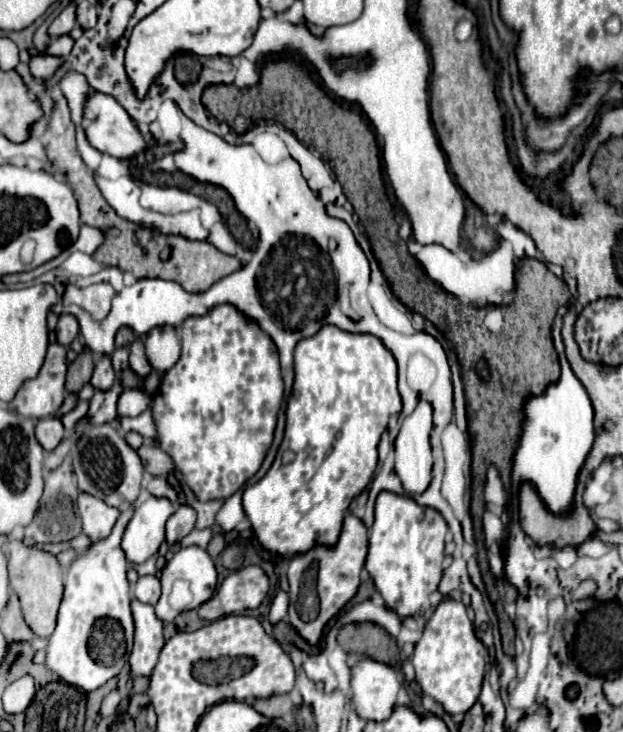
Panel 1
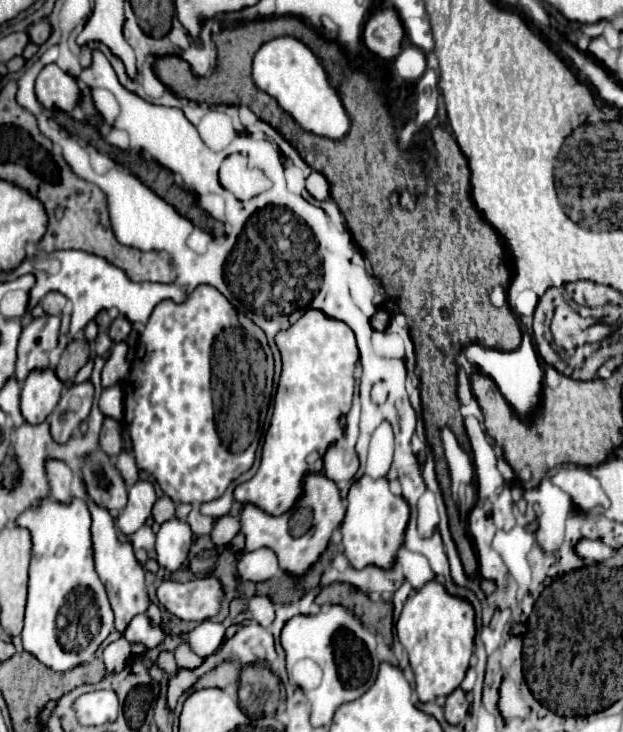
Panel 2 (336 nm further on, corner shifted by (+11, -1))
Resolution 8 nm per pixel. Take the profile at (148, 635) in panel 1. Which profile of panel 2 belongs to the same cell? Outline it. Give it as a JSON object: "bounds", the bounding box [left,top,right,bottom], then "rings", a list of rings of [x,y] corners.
{"bounds":[89,504,149,634],"rings":[[[89,504],[91,516],[93,516],[93,552],[95,552],[95,570],[107,590],[111,608],[115,612],[115,630],[119,634],[125,632],[125,628],[129,626],[129,622],[137,616],[137,614],[145,614],[149,608],[149,596],[147,596],[147,588],[145,588],[145,570],[143,566],[135,560],[133,556],[133,548],[129,542],[121,542],[119,534],[115,530],[113,518],[109,516],[109,512],[105,512],[103,508]]]}

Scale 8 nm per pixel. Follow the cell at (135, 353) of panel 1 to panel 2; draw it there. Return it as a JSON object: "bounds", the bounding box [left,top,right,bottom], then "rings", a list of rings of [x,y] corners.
{"bounds":[109,316,131,342],"rings":[[[119,316],[117,320],[113,320],[111,328],[109,328],[109,336],[113,342],[123,342],[131,332],[131,322],[123,316]]]}

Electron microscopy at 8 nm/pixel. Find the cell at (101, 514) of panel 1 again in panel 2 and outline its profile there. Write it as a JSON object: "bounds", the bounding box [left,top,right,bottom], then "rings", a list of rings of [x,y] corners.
{"bounds":[47,460,73,504],"rings":[[[49,460],[47,476],[51,484],[51,496],[61,504],[69,504],[73,500],[73,492],[71,492],[73,472],[69,470],[69,466],[59,460]]]}

